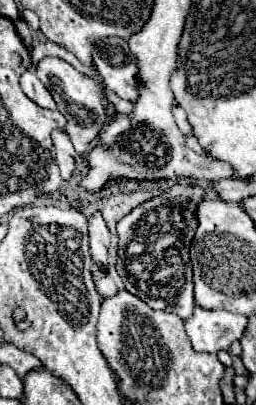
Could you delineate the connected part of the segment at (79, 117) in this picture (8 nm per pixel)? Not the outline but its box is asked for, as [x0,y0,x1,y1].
[34,58,106,158]

